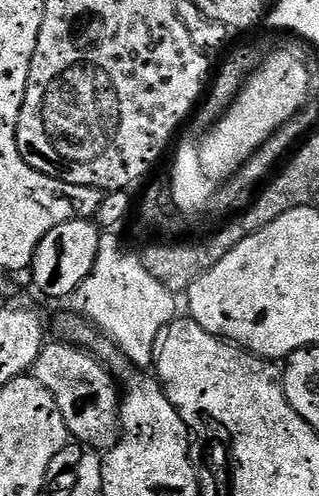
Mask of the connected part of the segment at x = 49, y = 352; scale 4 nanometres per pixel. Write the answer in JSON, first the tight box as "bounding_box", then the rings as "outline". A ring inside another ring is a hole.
{"bounding_box":[32,341,121,452],"outline":[[[68,341],[46,342],[32,369],[32,376],[55,397],[59,413],[67,425],[70,436],[86,448],[108,452],[119,438],[121,396],[118,380],[114,379],[96,355]]]}

